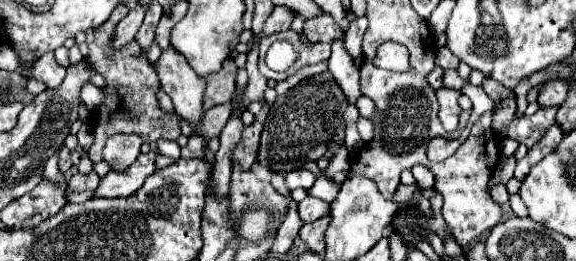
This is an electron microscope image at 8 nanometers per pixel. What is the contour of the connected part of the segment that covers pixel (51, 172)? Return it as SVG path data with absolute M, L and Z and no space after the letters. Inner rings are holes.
M55 151L55 155L45 163L45 179L57 179L57 183L61 183L61 187L65 189L67 183L63 179L63 173L57 169L57 161L59 161L59 151Z

